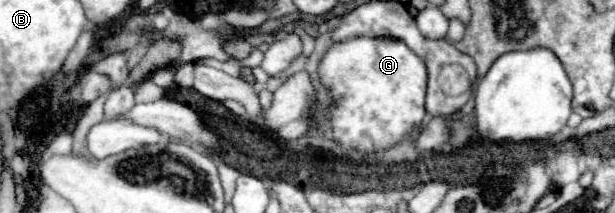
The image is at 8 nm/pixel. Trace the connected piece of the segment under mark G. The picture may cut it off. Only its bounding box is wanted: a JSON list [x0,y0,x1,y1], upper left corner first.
[319,37,427,153]

